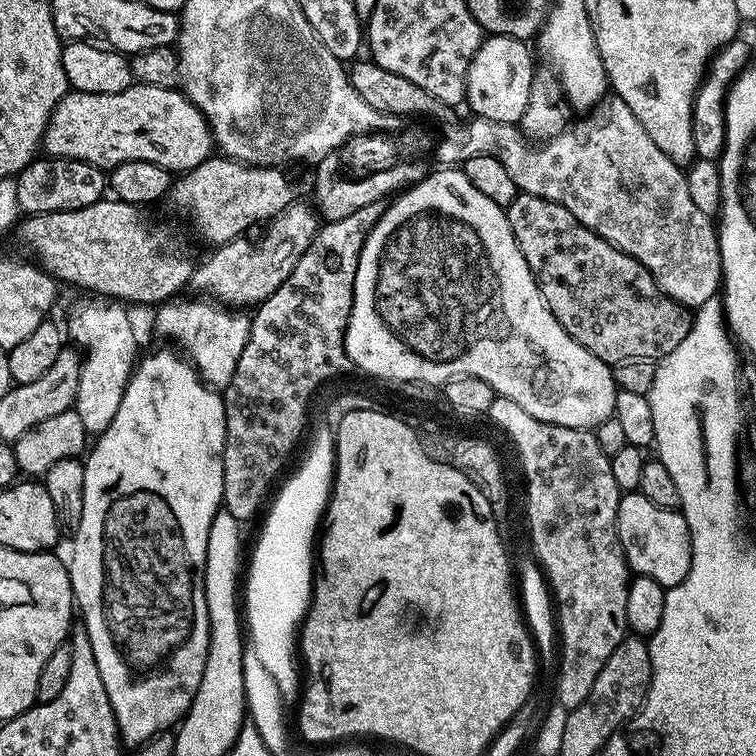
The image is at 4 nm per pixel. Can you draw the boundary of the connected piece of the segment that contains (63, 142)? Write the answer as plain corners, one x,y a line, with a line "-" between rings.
133,83
118,94
90,94
89,92
69,91
52,111
48,120
42,148
49,157
66,160
85,160
94,166
111,170
122,162
145,160
167,168
173,174
183,174
194,170
213,155
214,141
208,119
188,101
183,91
162,86
146,86

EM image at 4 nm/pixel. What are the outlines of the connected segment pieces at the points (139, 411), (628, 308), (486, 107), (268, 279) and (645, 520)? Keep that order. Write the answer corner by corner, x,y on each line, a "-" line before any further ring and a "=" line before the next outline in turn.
160,348
149,356
139,357
136,367
132,369
132,377
122,394
122,406
118,406
118,414
114,414
114,422
110,422
110,426
106,426
106,430
95,437
96,445
94,440
91,445
92,453
90,448
83,457
85,482
82,518
71,537
72,560
67,561
68,577
72,583
72,599
79,615
80,612
84,615
82,626
88,631
90,646
94,646
94,662
98,662
98,671
102,673
102,686
106,686
106,694
110,698
110,706
120,731
120,739
125,745
132,744
131,746
139,746
157,732
167,732
173,726
179,725
189,706
194,702
194,694
202,682
202,670
208,657
208,611
204,593
204,570
208,567
210,522
214,522
224,502
226,410
223,395
201,380
191,360
185,358
179,351
176,352
=
520,192
506,205
506,211
518,250
522,250
522,258
526,258
538,282
538,290
542,290
542,298
546,298
546,306
550,306
554,318
558,318
566,334
586,346
590,354
602,358
609,366
617,366
623,360
658,362
670,354
670,350
674,350
674,346
678,346
686,334
690,334
693,313
668,297
656,285
650,270
646,270
642,262
618,250
594,230
582,226
582,222
578,222
578,218
574,218
566,206
=
489,35
480,43
479,50
470,62
466,82
467,107
472,107
479,119
519,125
530,102
530,86
534,79
534,52
528,47
525,41
509,36
=
294,202
285,212
279,212
267,221
265,228
268,229
261,240
241,238
219,245
213,251
216,253
201,268
199,265
193,271
191,287
196,287
200,291
197,293
225,306
235,306
240,310
247,309
247,304
258,306
270,298
270,294
274,294
274,290
278,290
286,278
290,278
294,266
298,266
298,258
306,254
310,242
314,242
321,227
317,209
313,205
311,208
308,204
=
638,490
625,492
618,502
616,529
628,567
635,575
654,578
665,590
686,578
692,561
692,539
683,511
654,506

